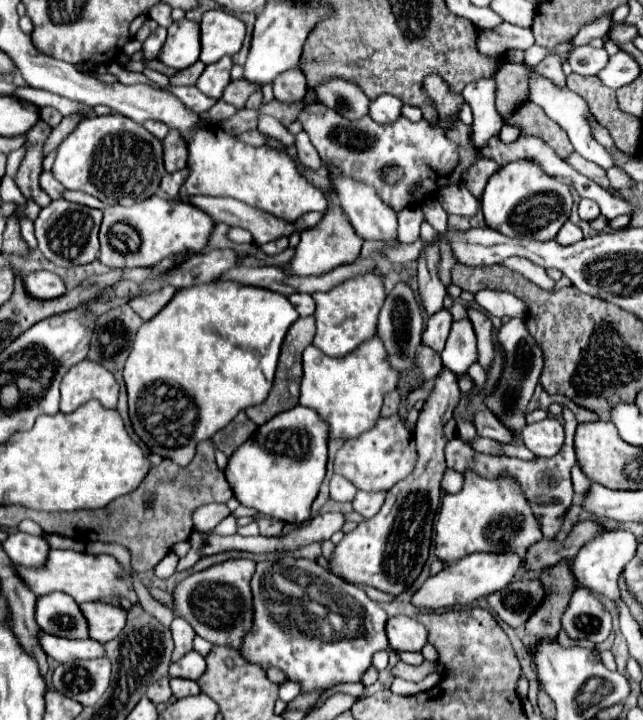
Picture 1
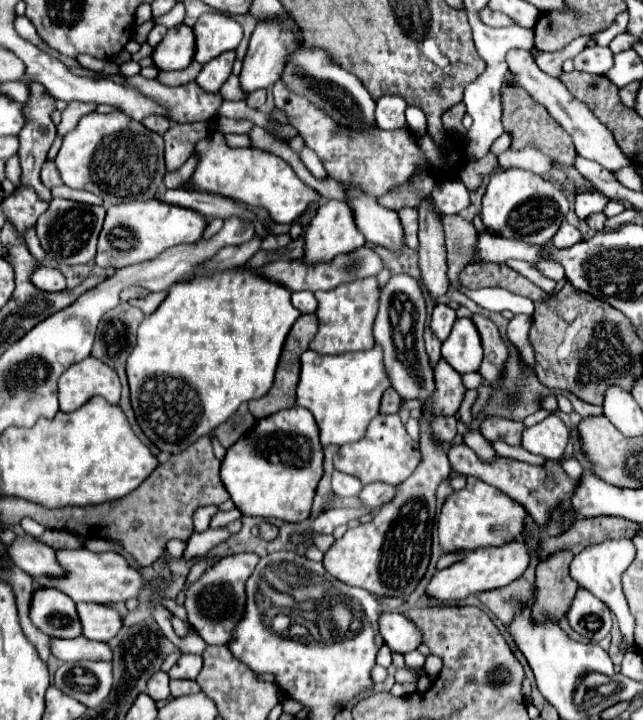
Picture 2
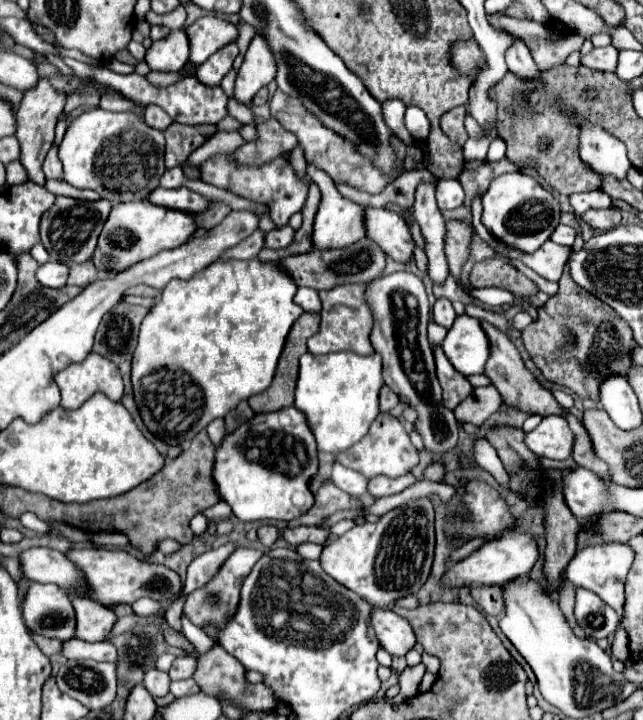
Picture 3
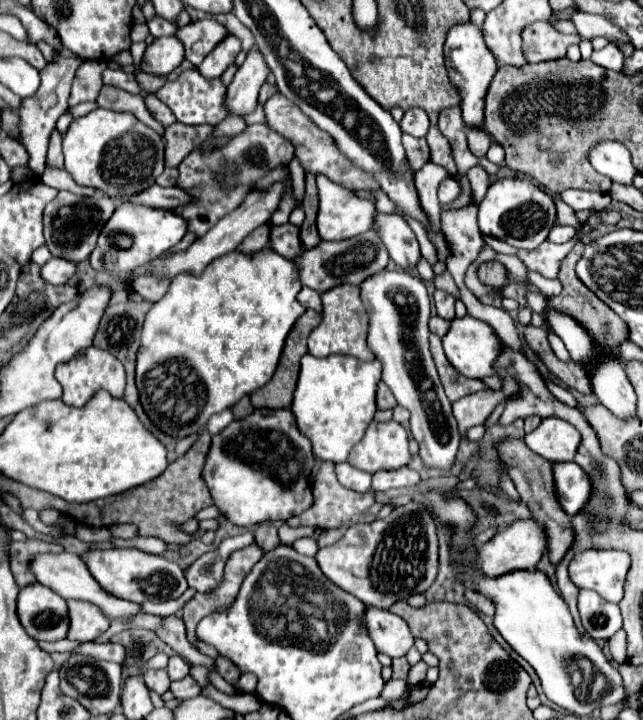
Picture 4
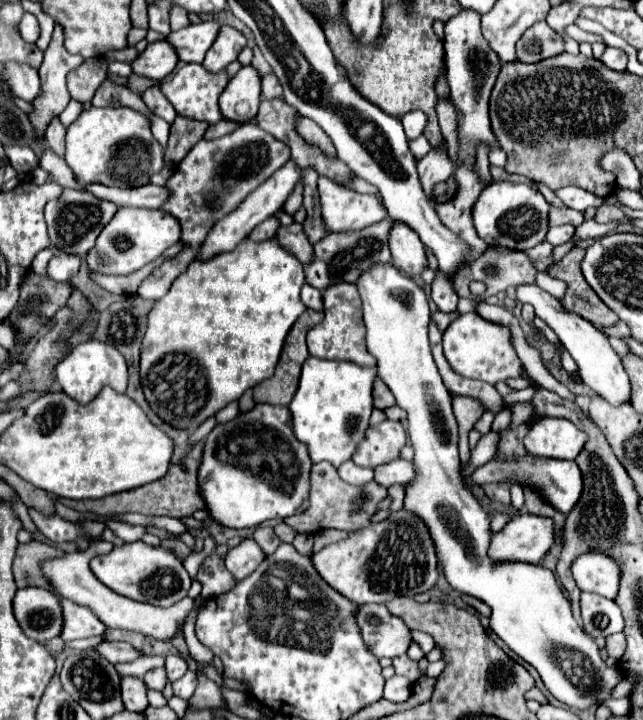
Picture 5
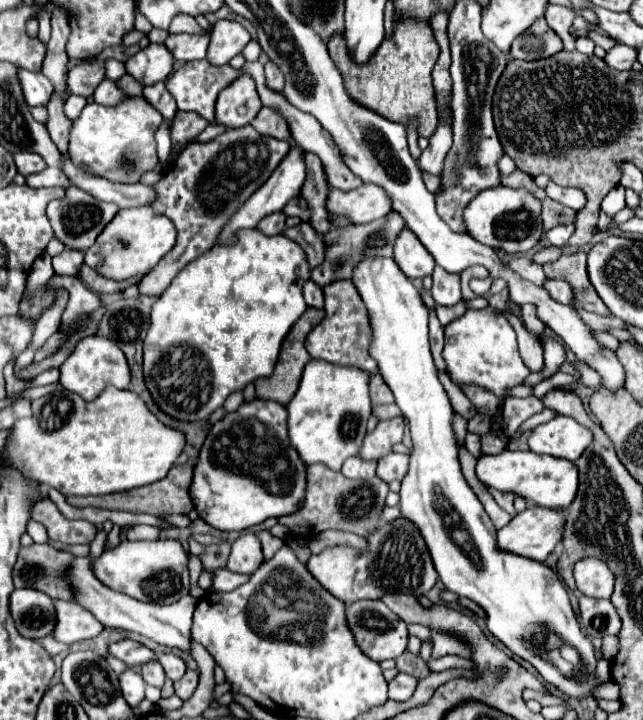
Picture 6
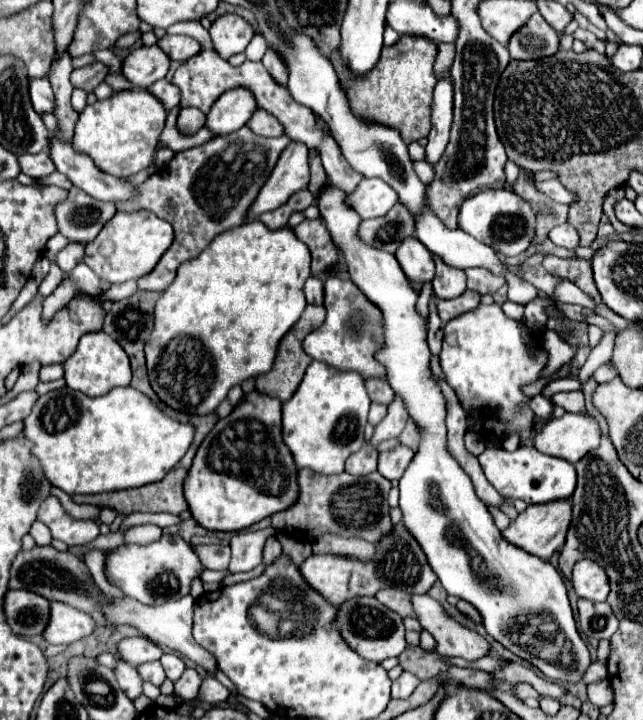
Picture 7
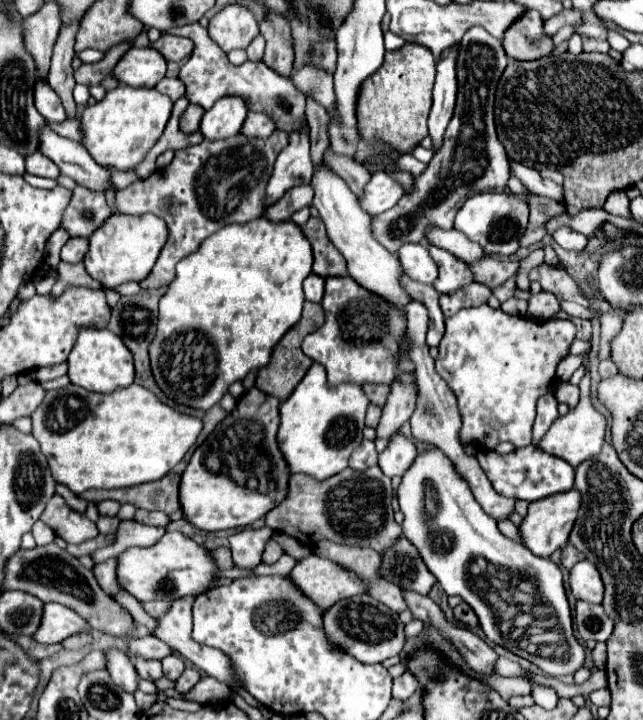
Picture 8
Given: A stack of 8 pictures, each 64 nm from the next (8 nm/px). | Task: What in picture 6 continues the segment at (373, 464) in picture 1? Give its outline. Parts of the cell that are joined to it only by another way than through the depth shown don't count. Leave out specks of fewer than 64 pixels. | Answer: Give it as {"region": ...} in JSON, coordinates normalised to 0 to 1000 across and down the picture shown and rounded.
{"region":[[[616,578],[616,581],[607,581],[607,583],[588,586],[582,600],[575,600],[566,608],[566,617],[557,628],[557,633],[563,633],[566,639],[591,639],[594,633],[600,633],[607,628],[613,614],[625,611],[628,594],[631,594],[628,578]]]}

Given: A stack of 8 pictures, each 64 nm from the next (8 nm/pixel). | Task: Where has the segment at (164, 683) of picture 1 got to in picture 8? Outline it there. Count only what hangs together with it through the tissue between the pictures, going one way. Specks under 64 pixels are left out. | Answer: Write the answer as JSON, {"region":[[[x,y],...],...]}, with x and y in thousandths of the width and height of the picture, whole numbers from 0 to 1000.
{"region":[[[218,911],[208,917],[212,933],[227,944],[246,944],[252,939],[252,922],[249,917],[218,917]]]}

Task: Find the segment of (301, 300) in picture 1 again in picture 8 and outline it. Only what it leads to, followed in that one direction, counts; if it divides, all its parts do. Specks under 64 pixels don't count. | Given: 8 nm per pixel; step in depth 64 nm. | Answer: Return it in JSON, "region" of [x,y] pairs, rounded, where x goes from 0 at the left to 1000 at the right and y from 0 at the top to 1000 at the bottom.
{"region":[[[482,381],[473,389],[473,406],[476,406],[476,417],[498,419],[501,411],[504,411],[504,386],[491,383],[491,381]]]}

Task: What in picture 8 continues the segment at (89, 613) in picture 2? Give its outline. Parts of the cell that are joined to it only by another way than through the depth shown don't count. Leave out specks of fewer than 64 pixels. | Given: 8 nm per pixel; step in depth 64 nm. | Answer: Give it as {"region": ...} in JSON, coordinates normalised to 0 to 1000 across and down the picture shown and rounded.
{"region":[[[68,839],[68,856],[62,872],[50,883],[62,894],[90,894],[93,889],[134,875],[137,867],[115,847],[96,839]]]}

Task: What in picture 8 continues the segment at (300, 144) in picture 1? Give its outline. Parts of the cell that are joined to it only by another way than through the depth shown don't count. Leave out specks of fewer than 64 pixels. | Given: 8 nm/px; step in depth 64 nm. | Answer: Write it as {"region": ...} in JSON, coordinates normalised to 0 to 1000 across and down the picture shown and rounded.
{"region":[[[588,239],[572,253],[569,269],[560,283],[575,300],[588,300],[607,292],[625,272],[628,261],[622,261],[622,256],[616,256],[616,250],[610,250],[607,244],[597,244],[597,239]]]}

